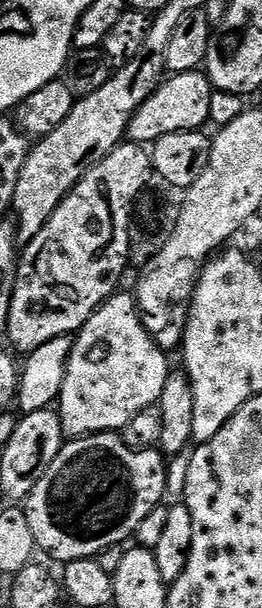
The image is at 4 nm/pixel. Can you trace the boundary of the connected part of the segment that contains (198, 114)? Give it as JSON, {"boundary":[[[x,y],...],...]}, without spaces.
{"boundary":[[[203,70],[181,71],[167,76],[156,92],[134,113],[128,123],[127,138],[133,143],[151,145],[170,133],[199,131],[210,120],[210,97],[214,88]]]}

